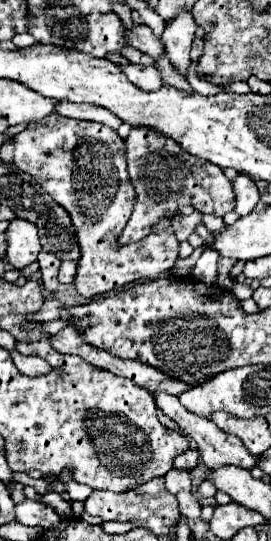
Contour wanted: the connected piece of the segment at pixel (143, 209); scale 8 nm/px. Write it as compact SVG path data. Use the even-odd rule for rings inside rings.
M132 128L130 136L126 138L126 158L130 180L138 194L138 204L122 232L122 244L142 240L162 216L174 218L178 214L178 208L186 204L204 206L204 214L216 216L224 216L226 212L234 210L234 188L232 182L224 176L222 168L190 156L174 140L168 140L154 130Z

